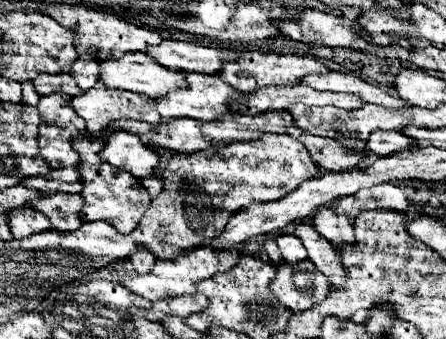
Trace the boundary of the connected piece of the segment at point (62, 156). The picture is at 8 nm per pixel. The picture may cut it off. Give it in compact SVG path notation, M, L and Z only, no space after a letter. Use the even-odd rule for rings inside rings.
M51 93L51 95L43 95L39 99L39 135L37 135L37 143L39 143L39 153L45 159L45 163L53 169L59 167L69 167L69 165L77 165L77 153L71 149L69 141L81 137L81 133L85 131L85 121L73 111L71 103L69 103L69 95L65 93Z

